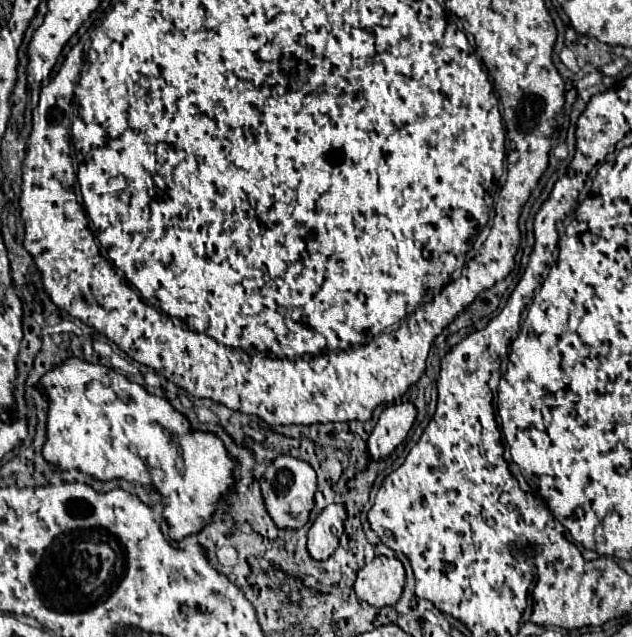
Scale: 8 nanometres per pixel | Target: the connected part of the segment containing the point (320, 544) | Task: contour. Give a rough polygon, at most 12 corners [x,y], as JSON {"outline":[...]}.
{"outline":[[332,503],[308,531],[308,551],[324,561],[344,533],[344,503]]}

